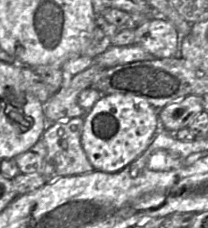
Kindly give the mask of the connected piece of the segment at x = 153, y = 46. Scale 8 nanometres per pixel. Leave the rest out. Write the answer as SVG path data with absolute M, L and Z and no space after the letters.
M163 17L144 22L135 29L135 42L154 59L176 56L180 52L180 35L176 27Z

